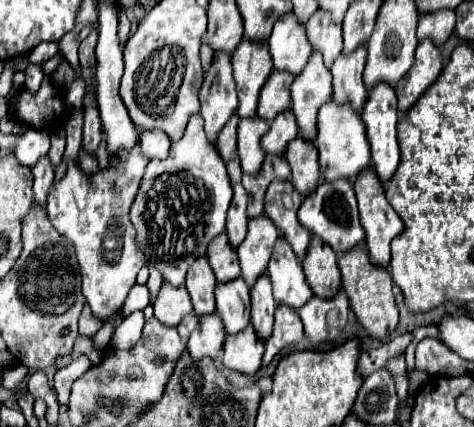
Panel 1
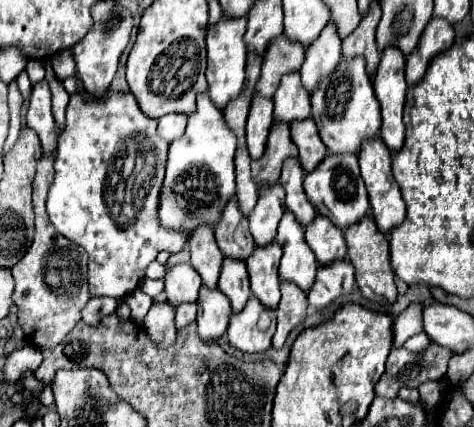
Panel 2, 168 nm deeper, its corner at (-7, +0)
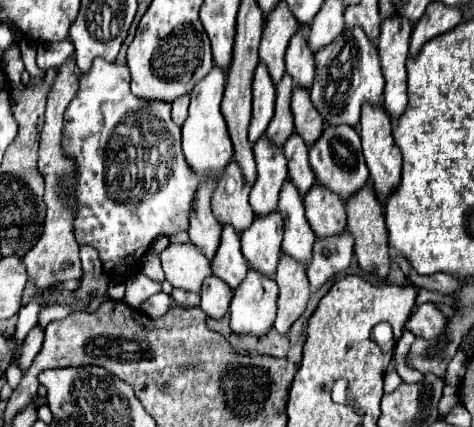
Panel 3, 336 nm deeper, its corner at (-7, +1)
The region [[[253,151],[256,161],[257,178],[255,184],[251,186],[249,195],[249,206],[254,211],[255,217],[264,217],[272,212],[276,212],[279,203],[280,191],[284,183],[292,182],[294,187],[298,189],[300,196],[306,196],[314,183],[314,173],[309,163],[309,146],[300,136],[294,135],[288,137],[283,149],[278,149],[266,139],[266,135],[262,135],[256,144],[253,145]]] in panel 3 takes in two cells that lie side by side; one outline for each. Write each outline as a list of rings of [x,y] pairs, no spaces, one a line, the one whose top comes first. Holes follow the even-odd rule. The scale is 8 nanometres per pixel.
[[[294,135],[288,137],[283,147],[284,157],[287,160],[288,179],[294,187],[298,189],[300,196],[306,196],[314,183],[314,173],[309,163],[309,146],[300,136]]]
[[[262,135],[253,145],[257,178],[251,186],[249,206],[255,217],[276,212],[280,191],[288,179],[287,160],[283,149],[278,149]]]

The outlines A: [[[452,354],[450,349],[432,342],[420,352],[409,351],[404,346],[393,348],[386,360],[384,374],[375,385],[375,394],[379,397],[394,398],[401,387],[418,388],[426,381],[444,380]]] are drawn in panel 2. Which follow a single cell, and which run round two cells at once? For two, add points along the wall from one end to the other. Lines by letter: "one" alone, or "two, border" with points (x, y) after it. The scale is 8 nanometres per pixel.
A: one

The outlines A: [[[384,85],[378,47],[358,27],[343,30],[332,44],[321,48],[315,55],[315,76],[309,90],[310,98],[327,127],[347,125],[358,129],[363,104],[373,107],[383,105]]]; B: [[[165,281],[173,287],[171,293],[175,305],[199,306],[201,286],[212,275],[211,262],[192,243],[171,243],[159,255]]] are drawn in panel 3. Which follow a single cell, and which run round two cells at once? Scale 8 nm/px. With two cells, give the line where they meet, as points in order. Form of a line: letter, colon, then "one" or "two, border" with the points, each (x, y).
A: one
B: two, border (173, 288), (179, 287), (186, 291), (198, 293)

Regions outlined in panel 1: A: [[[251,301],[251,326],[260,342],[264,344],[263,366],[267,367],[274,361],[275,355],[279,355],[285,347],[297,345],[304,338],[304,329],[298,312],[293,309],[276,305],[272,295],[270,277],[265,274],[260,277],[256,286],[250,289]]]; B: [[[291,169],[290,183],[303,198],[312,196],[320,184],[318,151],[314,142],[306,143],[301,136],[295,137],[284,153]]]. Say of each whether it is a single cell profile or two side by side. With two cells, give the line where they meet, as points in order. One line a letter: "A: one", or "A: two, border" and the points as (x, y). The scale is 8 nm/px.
A: two, border (278, 306), (273, 313), (272, 331), (266, 340), (266, 344)
B: one

